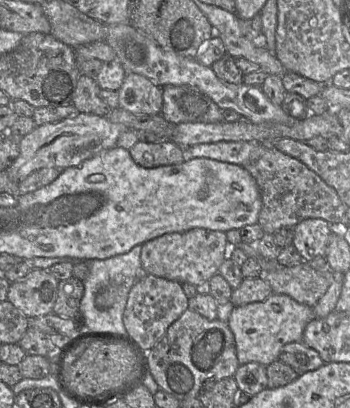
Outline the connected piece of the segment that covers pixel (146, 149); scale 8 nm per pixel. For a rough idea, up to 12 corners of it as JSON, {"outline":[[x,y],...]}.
{"outline":[[169,140],[137,142],[129,153],[137,165],[183,163],[183,150]]}

